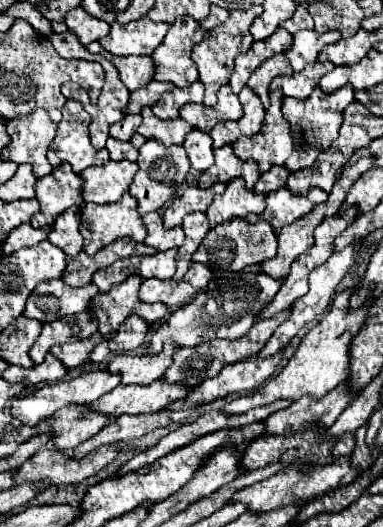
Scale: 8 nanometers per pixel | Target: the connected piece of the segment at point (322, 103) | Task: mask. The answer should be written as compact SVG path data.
M346 84L344 88L338 88L336 92L332 94L326 94L318 88L314 88L314 92L304 98L304 100L296 100L296 98L284 98L284 104L282 104L282 114L284 118L290 122L290 128L292 128L292 136L294 136L294 144L296 144L296 154L290 156L290 160L286 160L286 166L294 170L302 170L302 168L308 168L314 158L326 150L338 136L338 128L342 124L342 112L344 108L354 102L354 88L352 84Z

